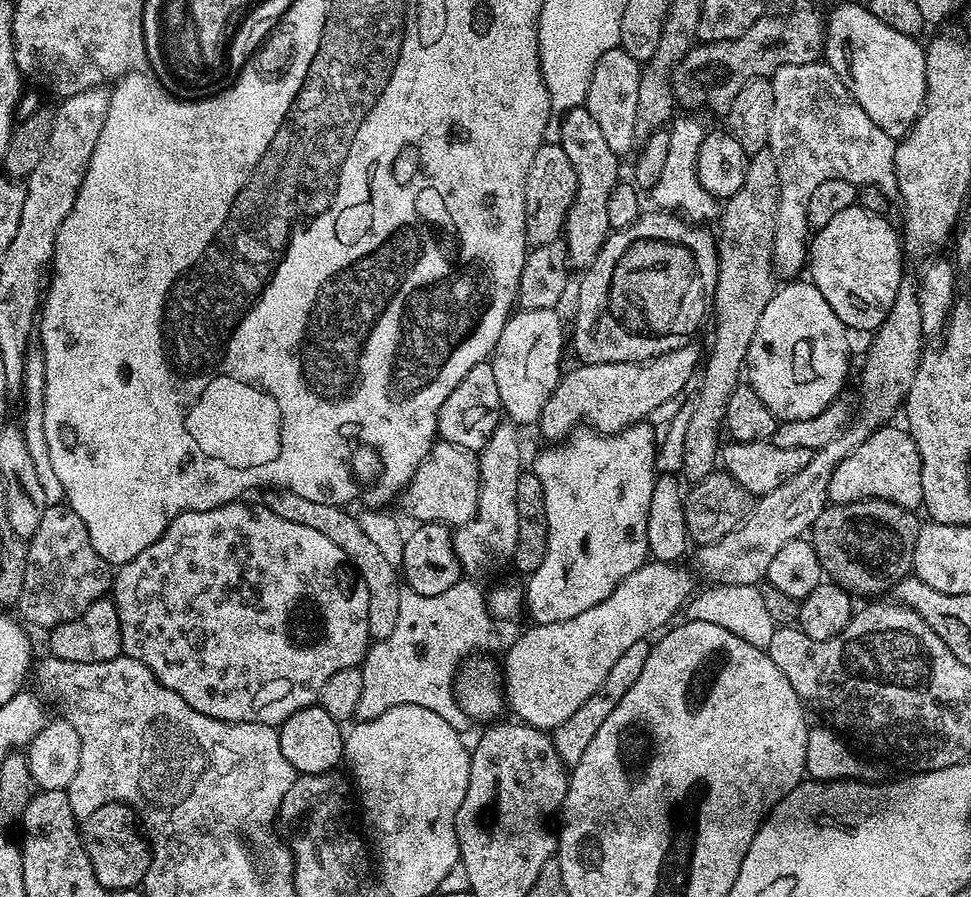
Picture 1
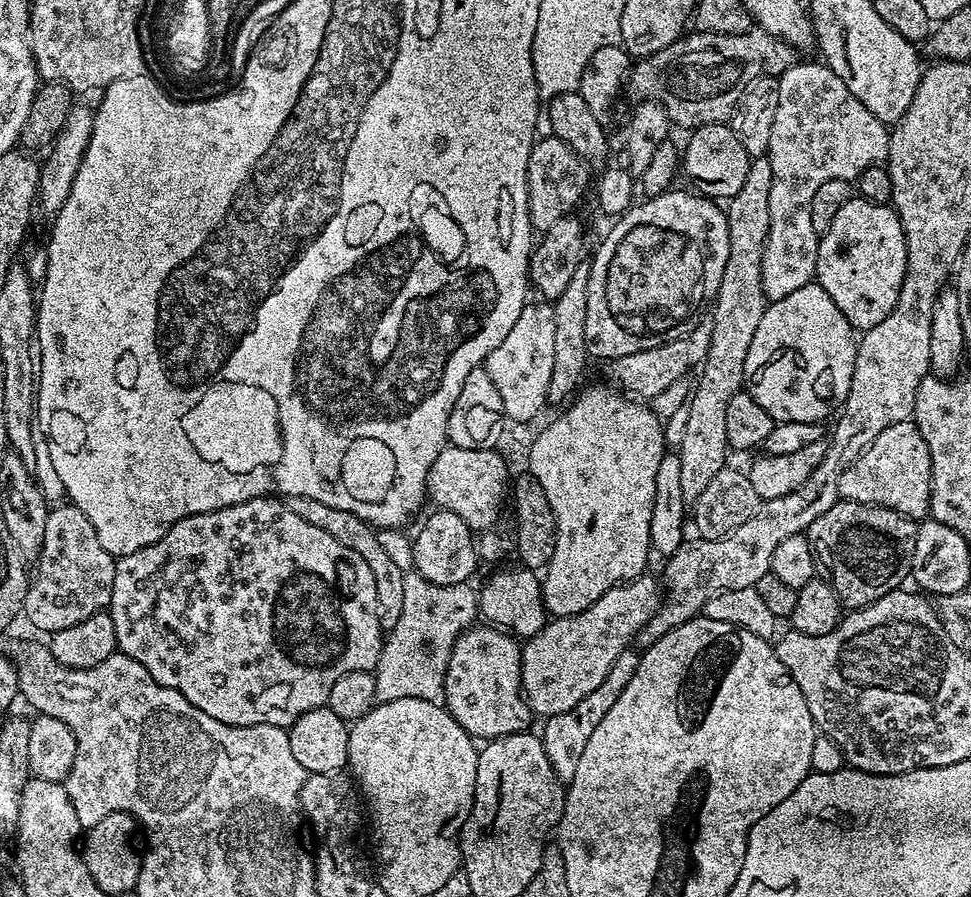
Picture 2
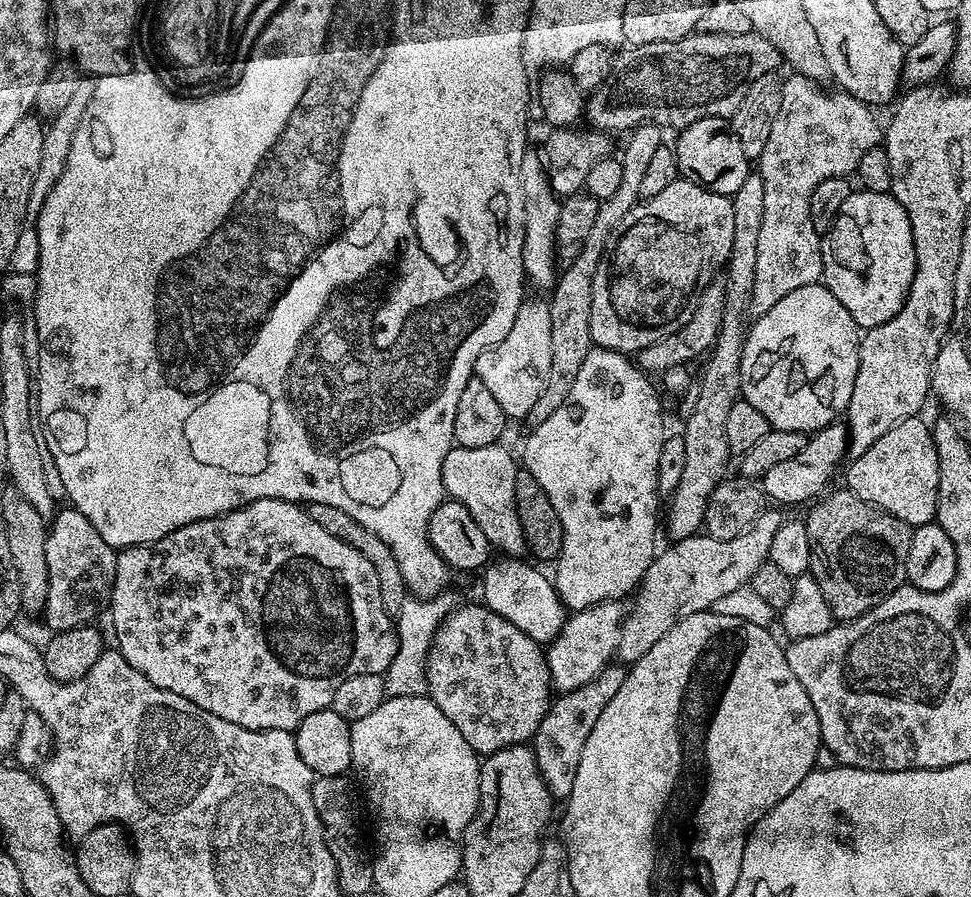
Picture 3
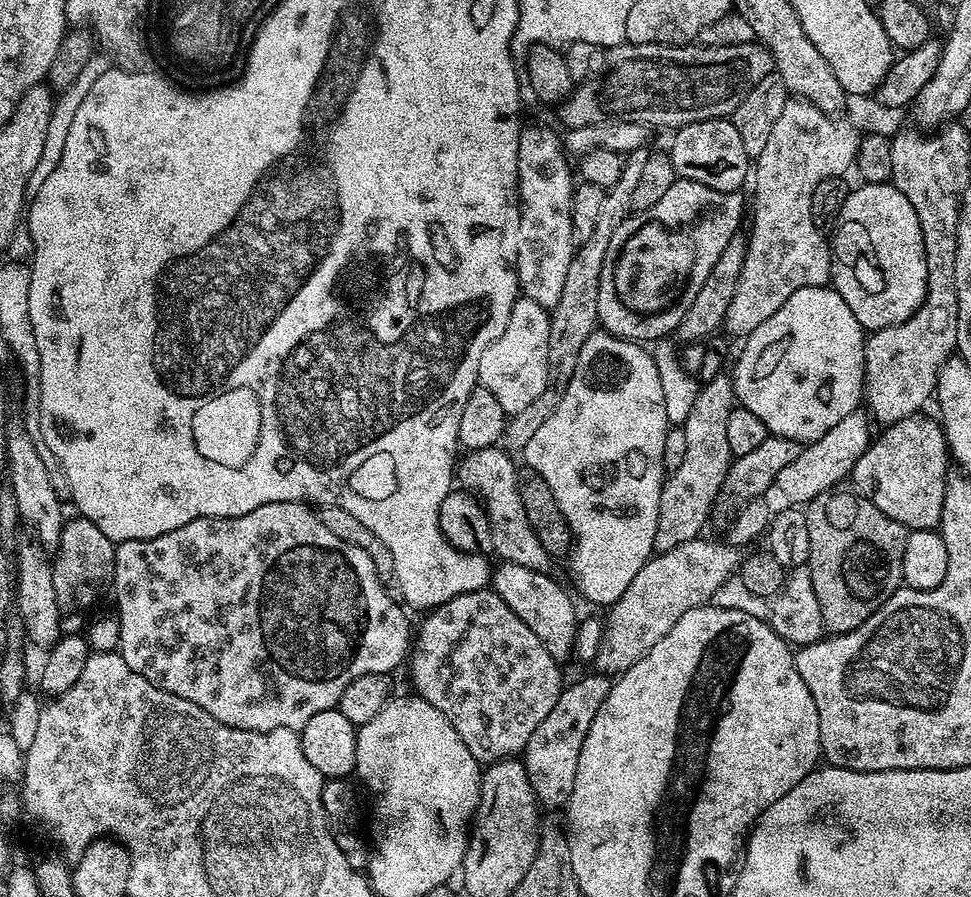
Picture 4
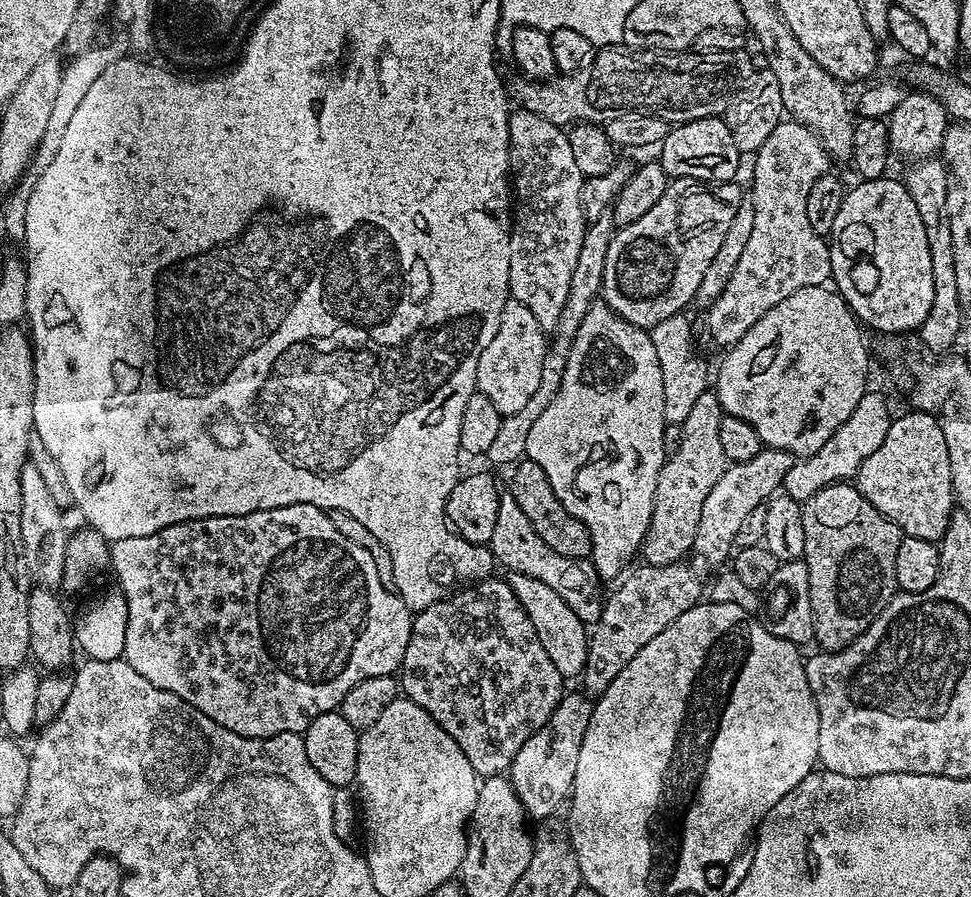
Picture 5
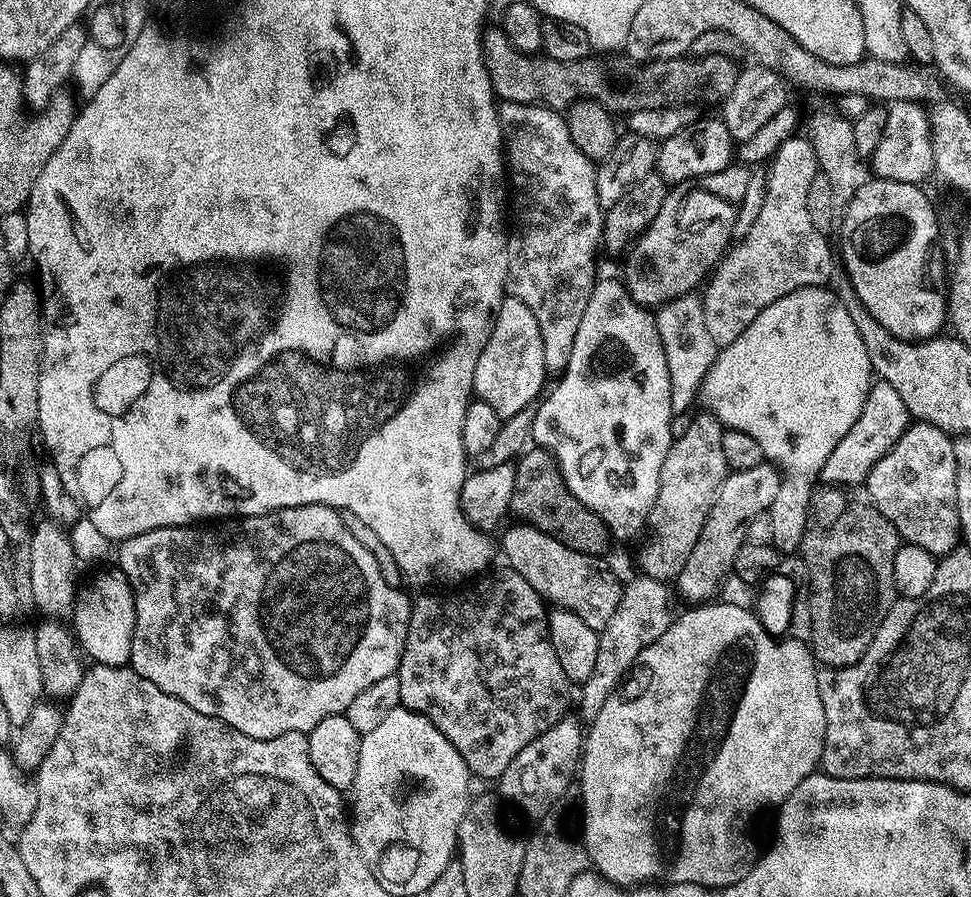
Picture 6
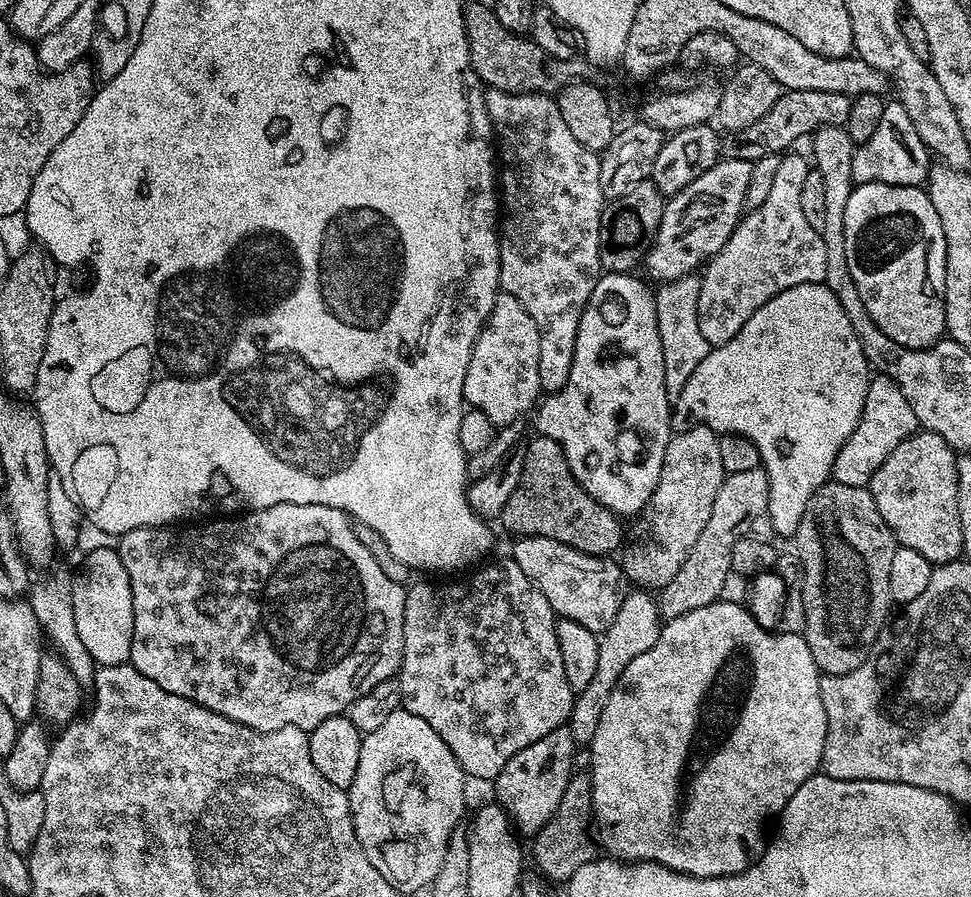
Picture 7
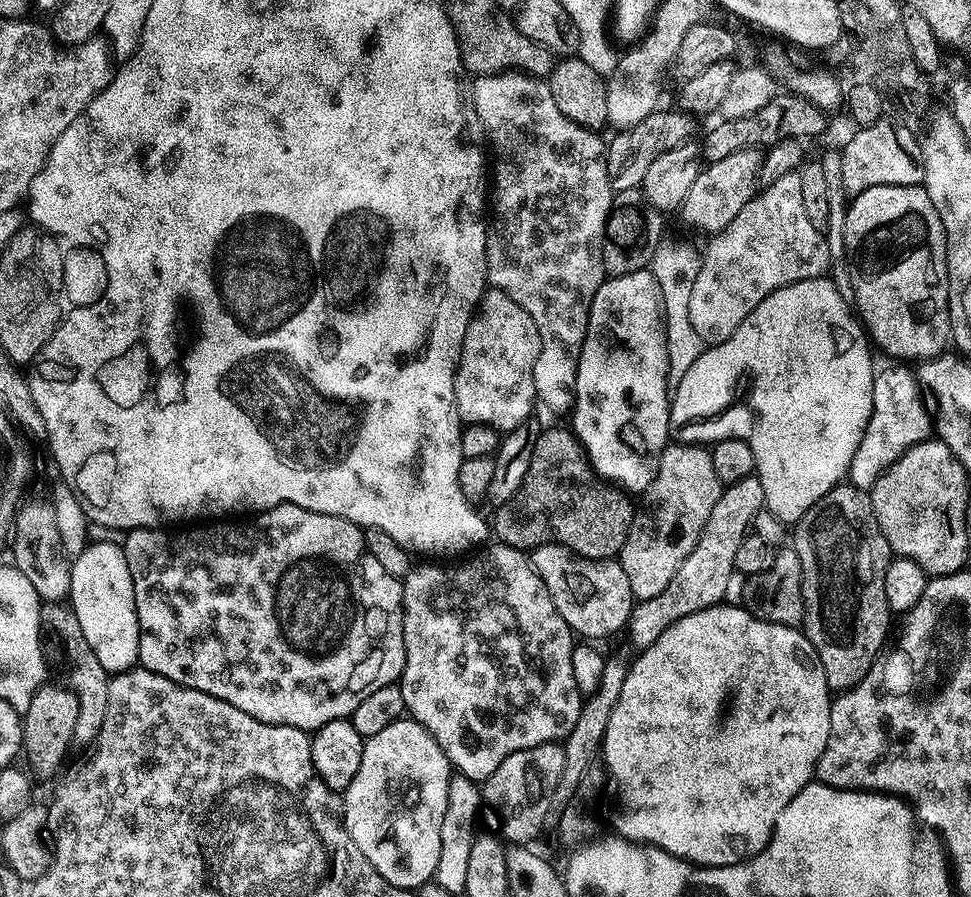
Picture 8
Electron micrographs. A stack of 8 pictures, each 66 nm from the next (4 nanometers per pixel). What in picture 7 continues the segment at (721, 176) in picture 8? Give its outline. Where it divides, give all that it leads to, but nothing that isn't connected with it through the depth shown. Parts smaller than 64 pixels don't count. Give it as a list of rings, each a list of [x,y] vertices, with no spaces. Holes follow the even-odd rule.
[[[717,160],[706,174],[694,178],[690,186],[686,186],[676,196],[667,197],[662,214],[662,222],[658,226],[658,234],[654,238],[652,248],[646,257],[647,279],[649,281],[667,282],[682,278],[682,270],[686,266],[674,266],[674,256],[668,254],[670,240],[680,240],[682,230],[688,230],[688,226],[704,226],[706,234],[716,230],[714,238],[706,238],[706,244],[702,248],[711,256],[718,254],[722,246],[730,238],[730,234],[736,228],[738,221],[745,215],[744,199],[746,198],[746,186],[750,186],[750,174],[752,173],[753,161],[750,160]]]

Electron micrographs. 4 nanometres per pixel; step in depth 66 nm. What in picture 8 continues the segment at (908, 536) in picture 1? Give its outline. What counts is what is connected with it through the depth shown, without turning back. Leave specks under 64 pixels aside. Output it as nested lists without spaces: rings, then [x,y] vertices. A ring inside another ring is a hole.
[[[847,482],[837,484],[825,496],[818,498],[818,502],[814,502],[814,506],[810,506],[810,510],[806,510],[806,514],[802,514],[802,518],[796,521],[794,531],[796,533],[793,536],[791,533],[790,544],[791,547],[796,549],[798,562],[802,562],[802,598],[804,599],[804,623],[802,631],[807,636],[808,641],[814,646],[814,650],[818,654],[818,662],[822,662],[822,670],[826,674],[826,682],[829,689],[843,690],[852,688],[858,682],[862,682],[862,678],[866,678],[870,666],[876,661],[876,657],[880,655],[890,636],[890,624],[888,628],[890,613],[888,603],[886,602],[886,566],[890,566],[890,562],[894,558],[893,550],[886,542],[886,538],[878,526],[876,515],[872,509],[871,495],[865,489],[855,488],[854,485]]]

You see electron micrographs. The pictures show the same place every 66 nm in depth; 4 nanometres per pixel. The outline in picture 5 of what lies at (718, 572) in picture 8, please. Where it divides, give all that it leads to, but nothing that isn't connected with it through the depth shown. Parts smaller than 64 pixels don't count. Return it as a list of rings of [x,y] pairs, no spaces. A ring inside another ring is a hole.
[[[764,446],[758,454],[754,454],[754,458],[750,458],[750,462],[728,464],[722,478],[718,478],[714,490],[710,490],[706,503],[702,506],[698,534],[694,534],[694,556],[712,568],[719,569],[727,565],[736,548],[738,530],[742,530],[742,522],[746,522],[750,510],[765,507],[781,491],[784,476],[790,474],[790,466],[793,463],[791,452]]]

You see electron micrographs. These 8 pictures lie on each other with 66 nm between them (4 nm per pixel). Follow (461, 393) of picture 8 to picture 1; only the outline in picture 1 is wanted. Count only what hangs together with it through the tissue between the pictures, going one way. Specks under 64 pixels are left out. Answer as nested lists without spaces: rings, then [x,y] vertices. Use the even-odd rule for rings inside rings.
[[[556,308],[546,310],[516,310],[509,316],[506,326],[502,330],[502,338],[498,338],[496,349],[492,351],[490,363],[494,370],[494,379],[498,385],[498,398],[503,415],[517,426],[523,424],[535,425],[542,414],[542,406],[554,394],[562,375],[560,359],[566,350],[566,328],[560,321],[559,311]]]

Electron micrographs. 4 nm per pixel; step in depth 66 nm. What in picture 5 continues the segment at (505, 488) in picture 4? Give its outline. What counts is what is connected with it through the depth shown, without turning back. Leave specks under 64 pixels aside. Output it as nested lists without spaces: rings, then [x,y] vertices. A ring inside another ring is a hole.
[[[510,494],[500,497],[498,523],[494,526],[494,538],[490,547],[501,569],[508,568],[509,573],[517,572],[530,578],[538,578],[538,582],[550,586],[550,590],[554,590],[554,594],[558,594],[558,598],[562,598],[562,602],[566,602],[566,606],[570,606],[570,610],[578,614],[585,626],[595,625],[599,620],[606,596],[605,593],[600,593],[602,581],[595,564],[587,559],[566,558],[558,554],[558,550],[546,546],[546,542],[538,538],[538,530],[530,526],[530,518],[526,518],[522,506],[518,506],[518,502]]]

